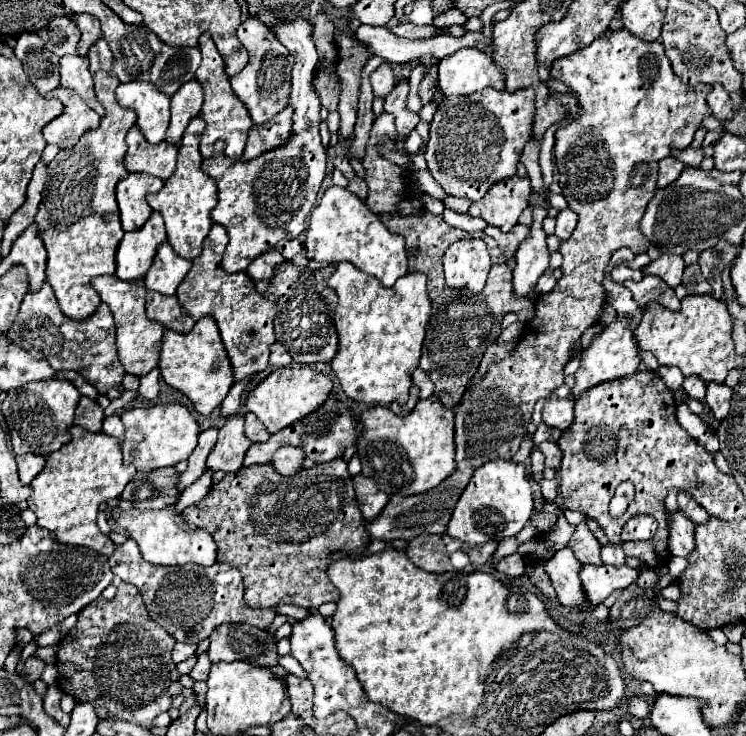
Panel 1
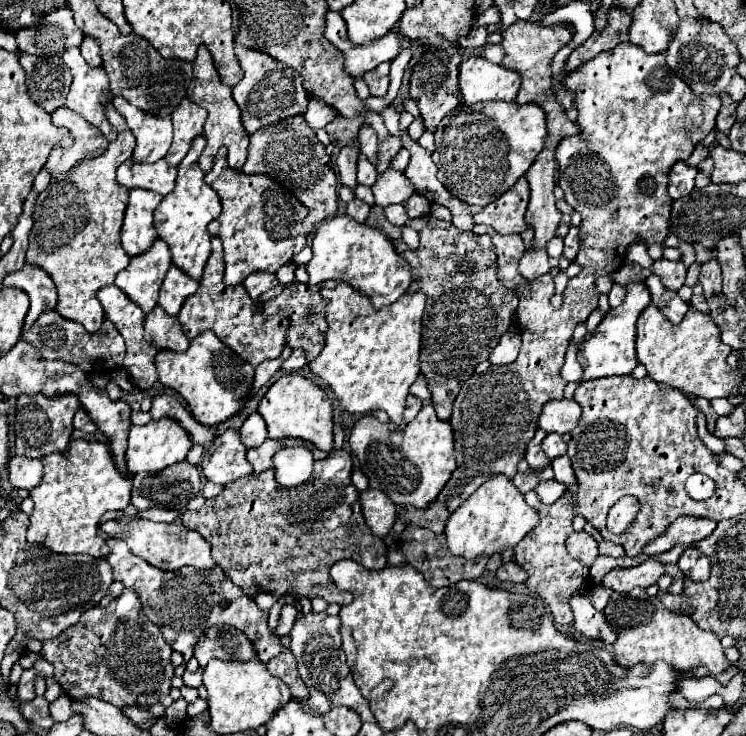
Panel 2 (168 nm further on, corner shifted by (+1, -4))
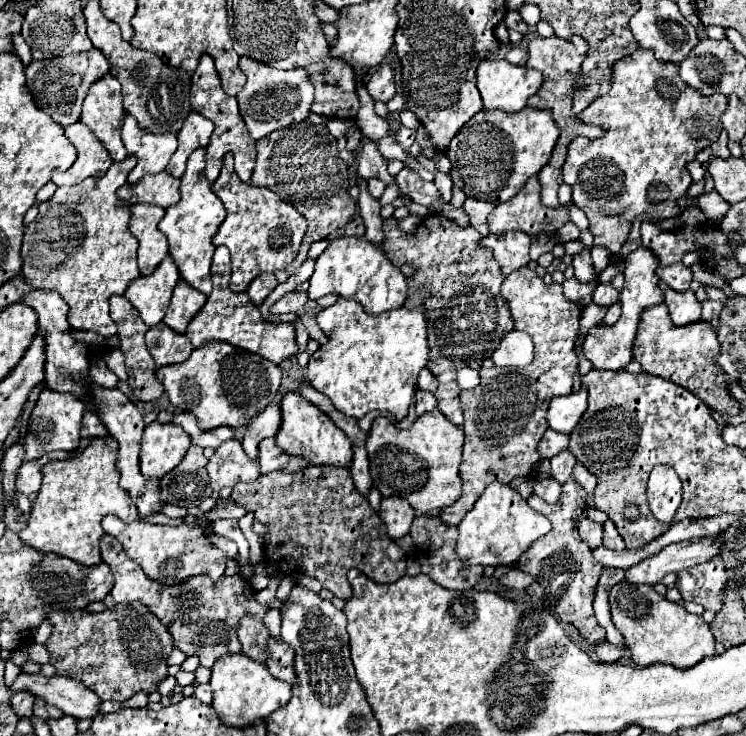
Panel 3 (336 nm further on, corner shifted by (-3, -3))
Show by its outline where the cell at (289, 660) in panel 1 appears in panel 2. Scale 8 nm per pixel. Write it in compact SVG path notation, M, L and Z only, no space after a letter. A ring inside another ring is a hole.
M111 537L107 539L107 545L111 547L107 561L113 569L113 577L139 595L147 619L161 629L165 641L173 651L179 651L185 661L193 657L199 635L203 635L203 631L207 631L207 627L213 627L215 623L227 623L245 631L257 649L257 659L263 663L281 653L281 637L269 629L267 611L261 611L255 601L247 597L241 587L237 587L219 567L197 573L161 571L133 555L123 539Z

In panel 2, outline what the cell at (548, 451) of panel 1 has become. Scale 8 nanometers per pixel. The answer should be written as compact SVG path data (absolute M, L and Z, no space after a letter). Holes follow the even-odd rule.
M561 455L559 459L553 459L551 461L551 467L555 471L555 479L565 483L565 485L575 485L575 475L573 475L573 469L571 469L571 461L567 455Z

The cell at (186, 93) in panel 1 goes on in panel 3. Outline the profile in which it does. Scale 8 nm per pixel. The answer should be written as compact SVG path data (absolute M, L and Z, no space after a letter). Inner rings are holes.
M191 112L177 134L179 148L173 154L171 162L167 164L167 172L175 178L181 178L185 174L185 164L191 152L195 152L197 148L205 148L209 144L211 134L213 134L213 122L197 112Z

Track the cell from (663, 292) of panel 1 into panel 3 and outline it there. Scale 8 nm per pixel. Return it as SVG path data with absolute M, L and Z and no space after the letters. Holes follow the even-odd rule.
M661 282L661 290L665 294L665 304L671 312L671 320L675 326L685 326L691 322L701 322L701 304L697 302L691 290L675 292Z

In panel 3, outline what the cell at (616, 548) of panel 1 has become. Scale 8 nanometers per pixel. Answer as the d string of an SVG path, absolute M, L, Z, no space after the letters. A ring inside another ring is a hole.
M607 520L603 526L605 526L603 546L605 546L605 548L611 548L611 550L625 550L625 542L623 542L623 538L619 536L615 524L613 524L611 520Z

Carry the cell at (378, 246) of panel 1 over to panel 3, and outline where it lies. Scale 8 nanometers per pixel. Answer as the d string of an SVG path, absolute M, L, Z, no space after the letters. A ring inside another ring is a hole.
M331 238L331 246L317 258L315 272L309 278L307 294L313 300L319 300L327 294L337 294L347 300L357 300L367 314L377 316L387 310L395 310L403 306L407 296L407 278L403 272L391 264L387 254L375 248L365 238Z

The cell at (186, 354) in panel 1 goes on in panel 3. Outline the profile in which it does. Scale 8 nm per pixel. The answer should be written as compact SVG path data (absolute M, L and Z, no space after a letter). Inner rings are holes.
M207 342L195 348L185 362L159 368L157 378L165 386L169 402L181 412L195 414L203 430L219 426L239 428L247 426L275 400L281 386L281 368L227 342Z

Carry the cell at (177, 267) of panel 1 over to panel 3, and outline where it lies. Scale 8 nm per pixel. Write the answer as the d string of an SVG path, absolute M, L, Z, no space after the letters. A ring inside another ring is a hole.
M179 282L175 286L169 310L163 318L163 322L171 328L177 330L179 334L185 334L187 324L193 320L193 316L203 308L203 304L207 302L207 296L201 294L199 290L191 288L187 282Z

